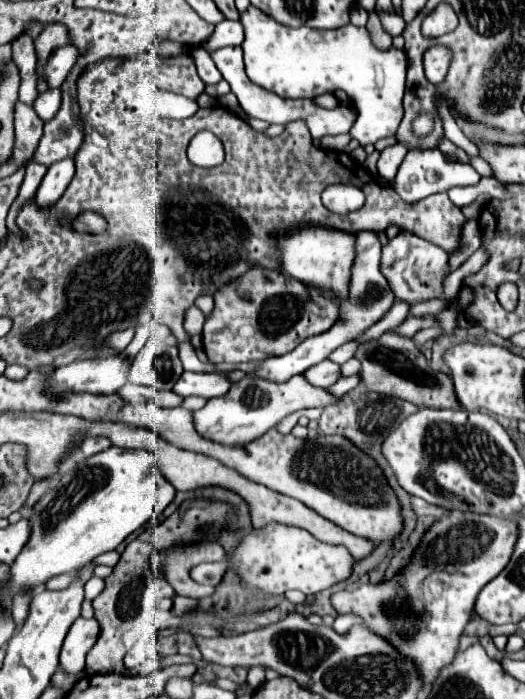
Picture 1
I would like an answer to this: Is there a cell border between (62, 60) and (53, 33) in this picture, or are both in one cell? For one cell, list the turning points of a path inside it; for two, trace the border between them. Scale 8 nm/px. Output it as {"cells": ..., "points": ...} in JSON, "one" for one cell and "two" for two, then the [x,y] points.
{"cells":"two","points":[[49,88],[49,82],[45,77],[45,67],[47,66],[48,58],[61,47],[70,45]]}

